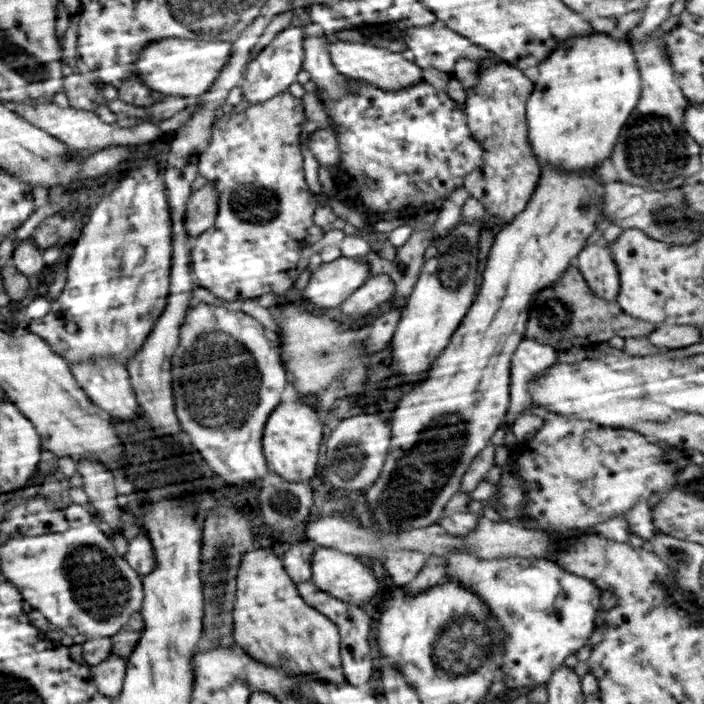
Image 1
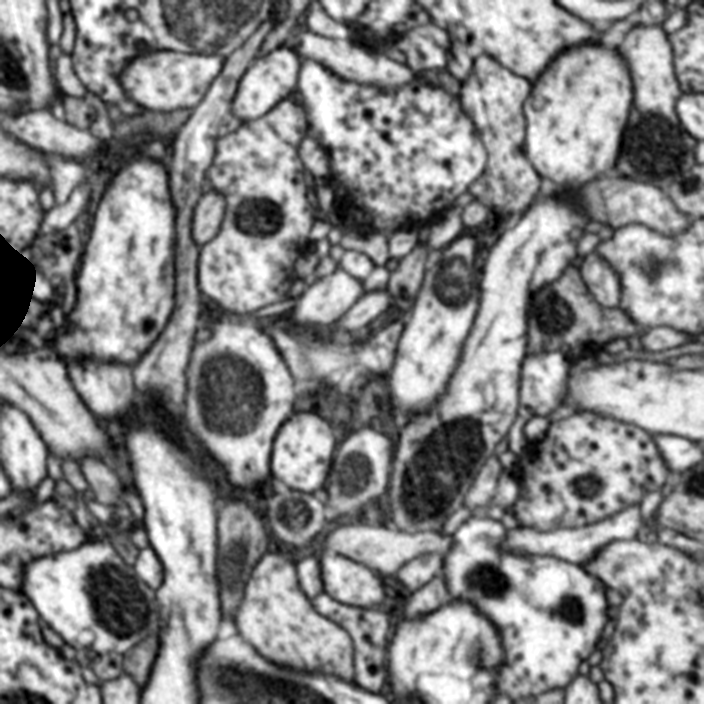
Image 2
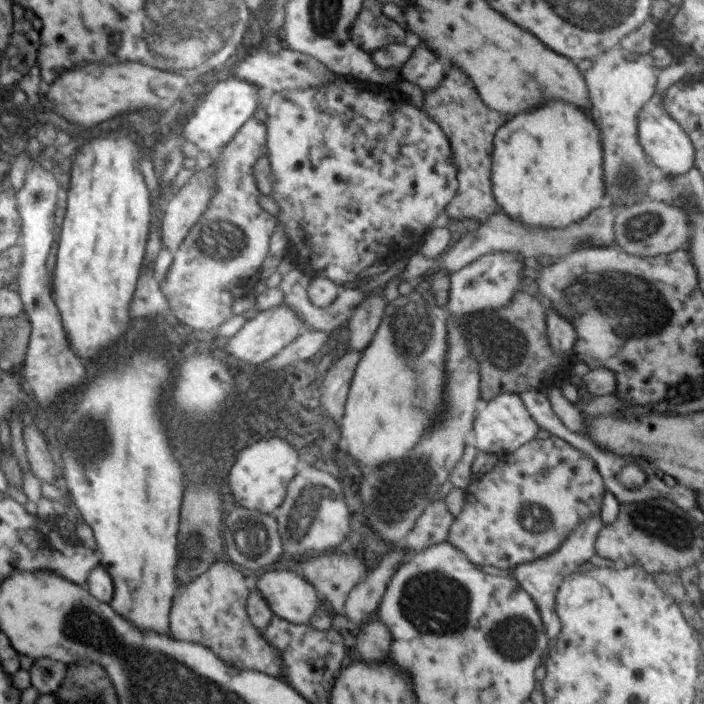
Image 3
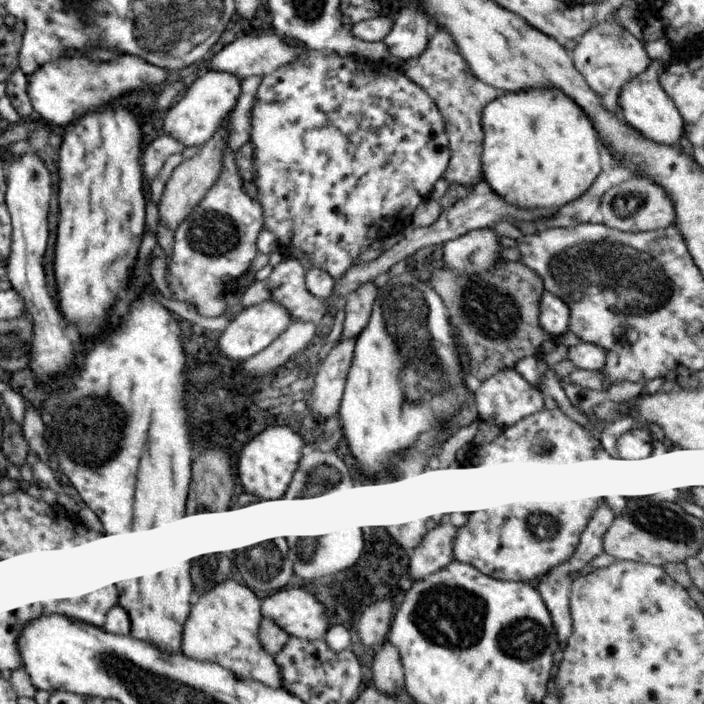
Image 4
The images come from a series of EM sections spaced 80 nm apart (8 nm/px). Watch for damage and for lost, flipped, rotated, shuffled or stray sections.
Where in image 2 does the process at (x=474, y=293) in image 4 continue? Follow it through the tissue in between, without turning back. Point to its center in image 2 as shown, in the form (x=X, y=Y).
(x=564, y=318)

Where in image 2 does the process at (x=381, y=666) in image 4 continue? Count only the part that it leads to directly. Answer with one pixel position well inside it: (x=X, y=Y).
(x=423, y=602)

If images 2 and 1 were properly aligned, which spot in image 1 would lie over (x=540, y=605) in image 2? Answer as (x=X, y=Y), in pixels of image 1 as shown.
(x=526, y=601)

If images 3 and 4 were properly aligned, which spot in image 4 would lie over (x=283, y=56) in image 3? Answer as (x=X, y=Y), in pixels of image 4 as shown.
(x=269, y=41)

